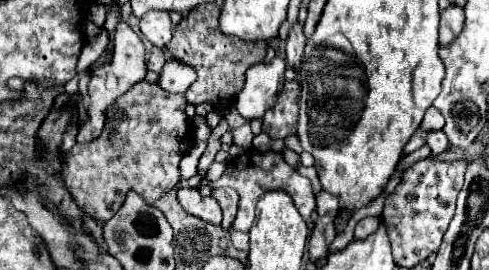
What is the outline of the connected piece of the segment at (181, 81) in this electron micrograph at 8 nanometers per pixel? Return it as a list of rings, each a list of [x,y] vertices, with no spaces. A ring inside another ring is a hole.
[[[166,60],[162,72],[160,72],[160,88],[166,92],[178,92],[184,94],[186,88],[190,88],[190,84],[196,80],[196,72],[194,68],[190,68],[188,64],[178,64],[178,60]]]

